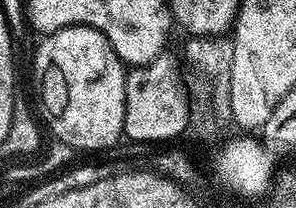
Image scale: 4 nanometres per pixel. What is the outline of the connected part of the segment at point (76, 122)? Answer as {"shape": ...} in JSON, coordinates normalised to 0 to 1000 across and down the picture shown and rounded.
{"shape":[[[243,125],[135,188],[111,260],[111,337],[125,351],[125,452],[139,466],[139,548],[166,601],[182,668],[233,692],[257,731],[277,721],[355,721],[422,639],[422,365],[429,322],[348,173],[321,135]]]}

